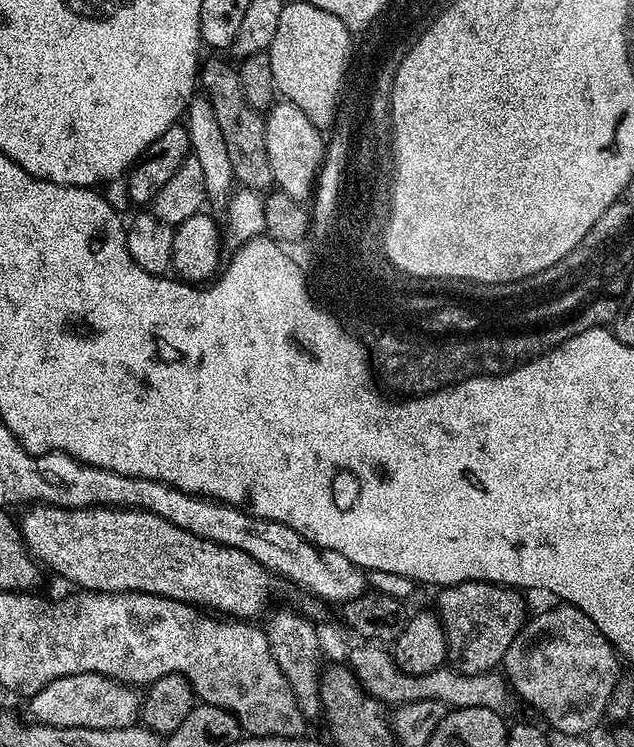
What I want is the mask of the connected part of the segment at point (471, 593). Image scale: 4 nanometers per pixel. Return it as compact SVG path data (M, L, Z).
M467 580L461 584L450 584L439 589L440 597L434 605L440 617L440 624L448 643L447 663L457 668L462 674L482 674L499 669L504 662L504 655L526 623L524 600L519 591L502 584L491 584L488 580Z

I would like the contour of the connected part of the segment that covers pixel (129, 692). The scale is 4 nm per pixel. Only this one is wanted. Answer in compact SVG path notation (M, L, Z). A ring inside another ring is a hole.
M70 674L50 682L38 690L28 701L28 712L33 721L59 728L121 728L140 720L142 696L131 684L122 684L102 674Z

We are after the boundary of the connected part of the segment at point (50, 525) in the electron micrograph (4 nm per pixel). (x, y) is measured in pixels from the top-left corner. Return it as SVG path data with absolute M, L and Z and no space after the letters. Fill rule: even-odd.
M33 503L27 509L24 517L19 517L18 529L20 538L24 541L24 547L32 553L32 559L39 562L45 569L57 572L64 580L69 580L72 584L77 584L77 589L85 592L145 592L155 596L165 596L171 600L180 600L183 604L199 606L204 610L211 610L216 614L223 614L228 618L256 618L260 611L268 604L268 599L272 596L273 573L269 572L266 566L262 566L250 554L242 554L242 550L234 550L225 544L210 542L174 526L174 522L166 522L166 518L155 516L153 512L142 512L135 508L58 508L54 504Z

